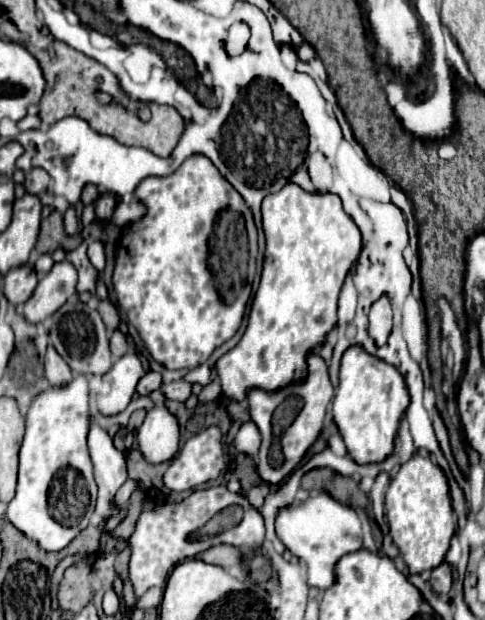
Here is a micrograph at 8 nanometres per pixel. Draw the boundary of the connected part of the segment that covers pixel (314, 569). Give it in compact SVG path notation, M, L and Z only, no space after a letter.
M319 491L317 495L309 495L299 505L289 505L279 509L275 519L275 533L283 541L283 545L307 567L307 583L321 591L329 589L335 583L335 563L351 553L359 551L363 543L361 519L355 509L335 501L327 491Z

